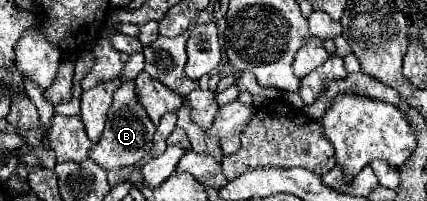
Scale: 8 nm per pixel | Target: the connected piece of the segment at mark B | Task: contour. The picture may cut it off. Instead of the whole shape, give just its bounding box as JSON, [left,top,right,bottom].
[102,80,156,170]

